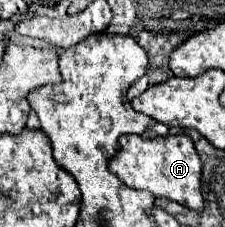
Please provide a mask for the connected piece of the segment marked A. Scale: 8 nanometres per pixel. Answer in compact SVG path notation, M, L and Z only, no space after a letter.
M123 135L119 139L119 149L109 161L109 171L115 173L127 187L145 189L155 197L177 201L193 211L203 211L205 201L201 195L201 159L189 135L167 135L153 139L143 135Z

